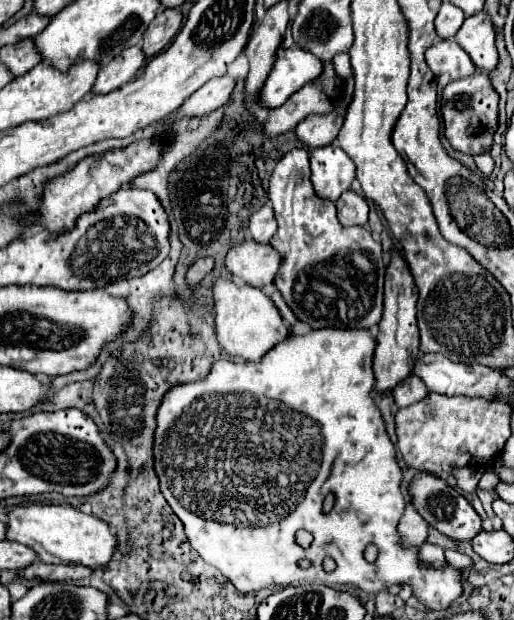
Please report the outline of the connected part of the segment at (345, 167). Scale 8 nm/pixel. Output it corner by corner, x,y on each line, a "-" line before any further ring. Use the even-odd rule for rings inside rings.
335,144
311,150
311,182
319,198
337,200
355,178
353,160

